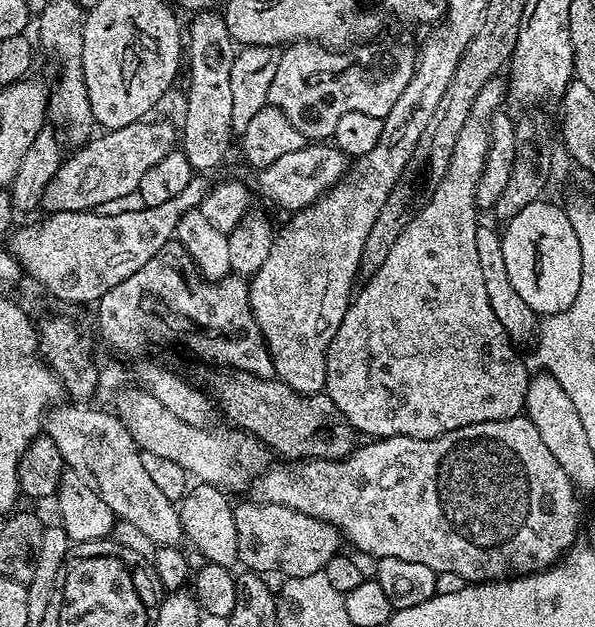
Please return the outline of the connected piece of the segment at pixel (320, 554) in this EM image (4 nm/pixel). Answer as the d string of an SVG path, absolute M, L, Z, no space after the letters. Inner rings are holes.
M251 498L244 504L236 503L234 510L238 563L243 564L244 569L260 574L283 572L284 577L304 576L323 571L329 558L340 555L339 529L309 514L301 514L280 504L256 502Z

